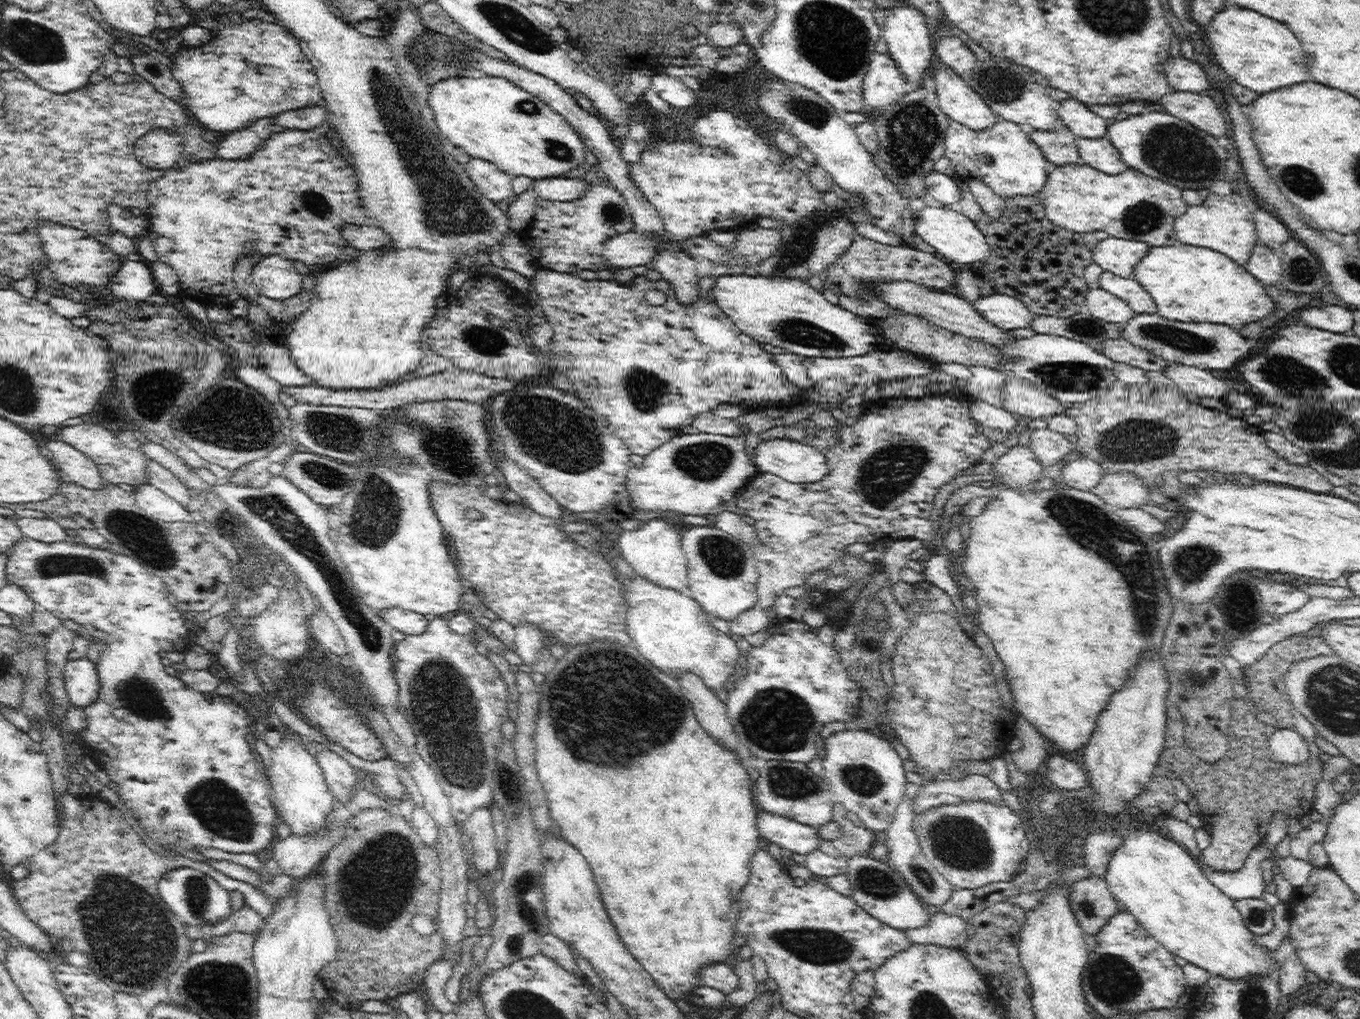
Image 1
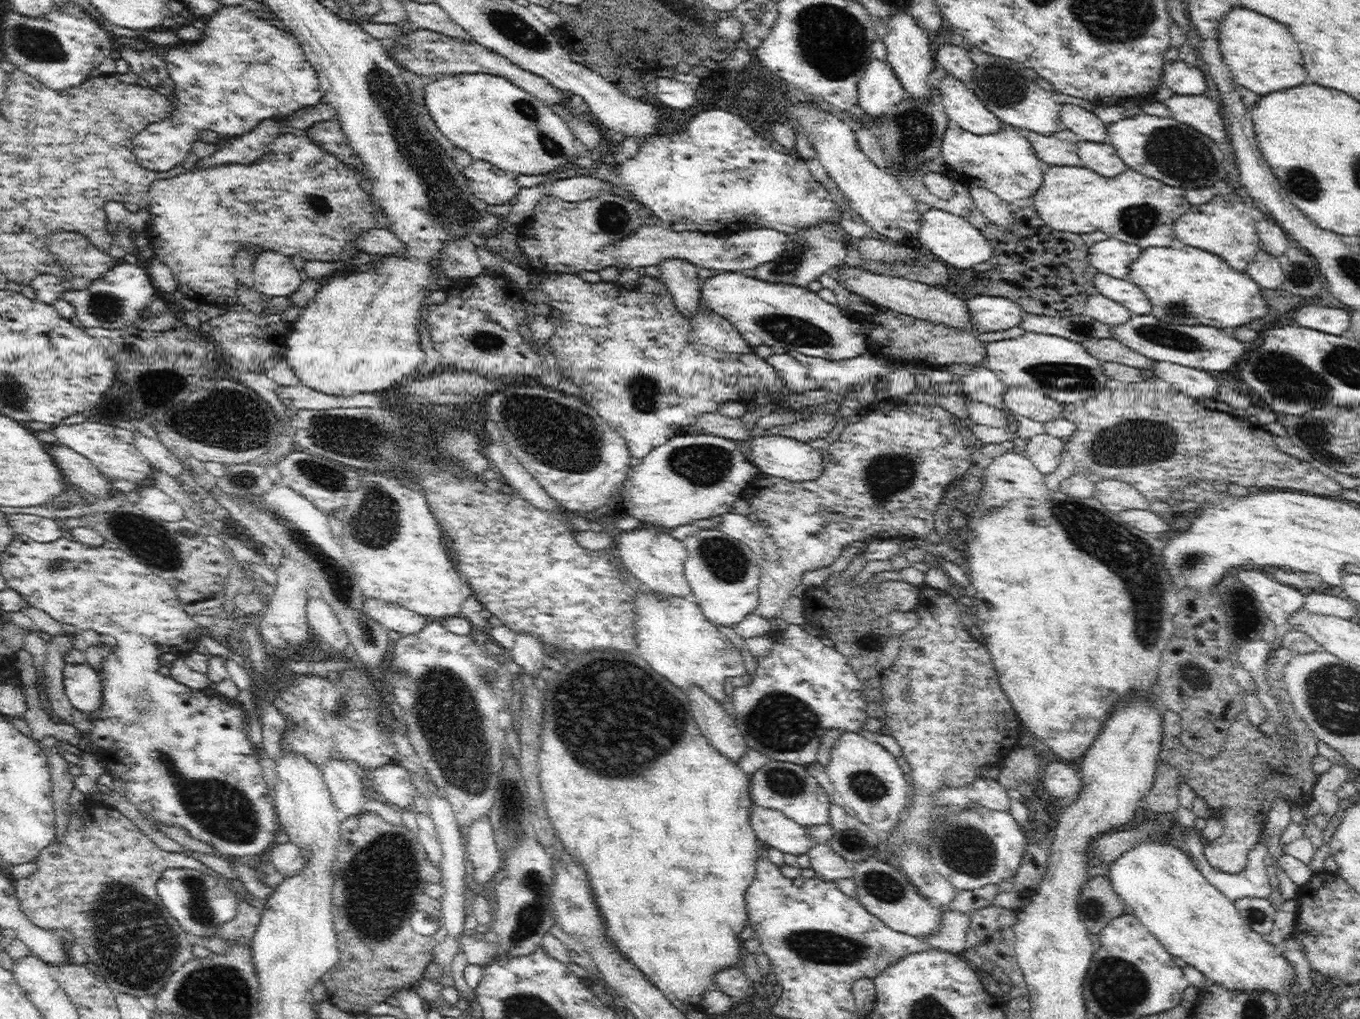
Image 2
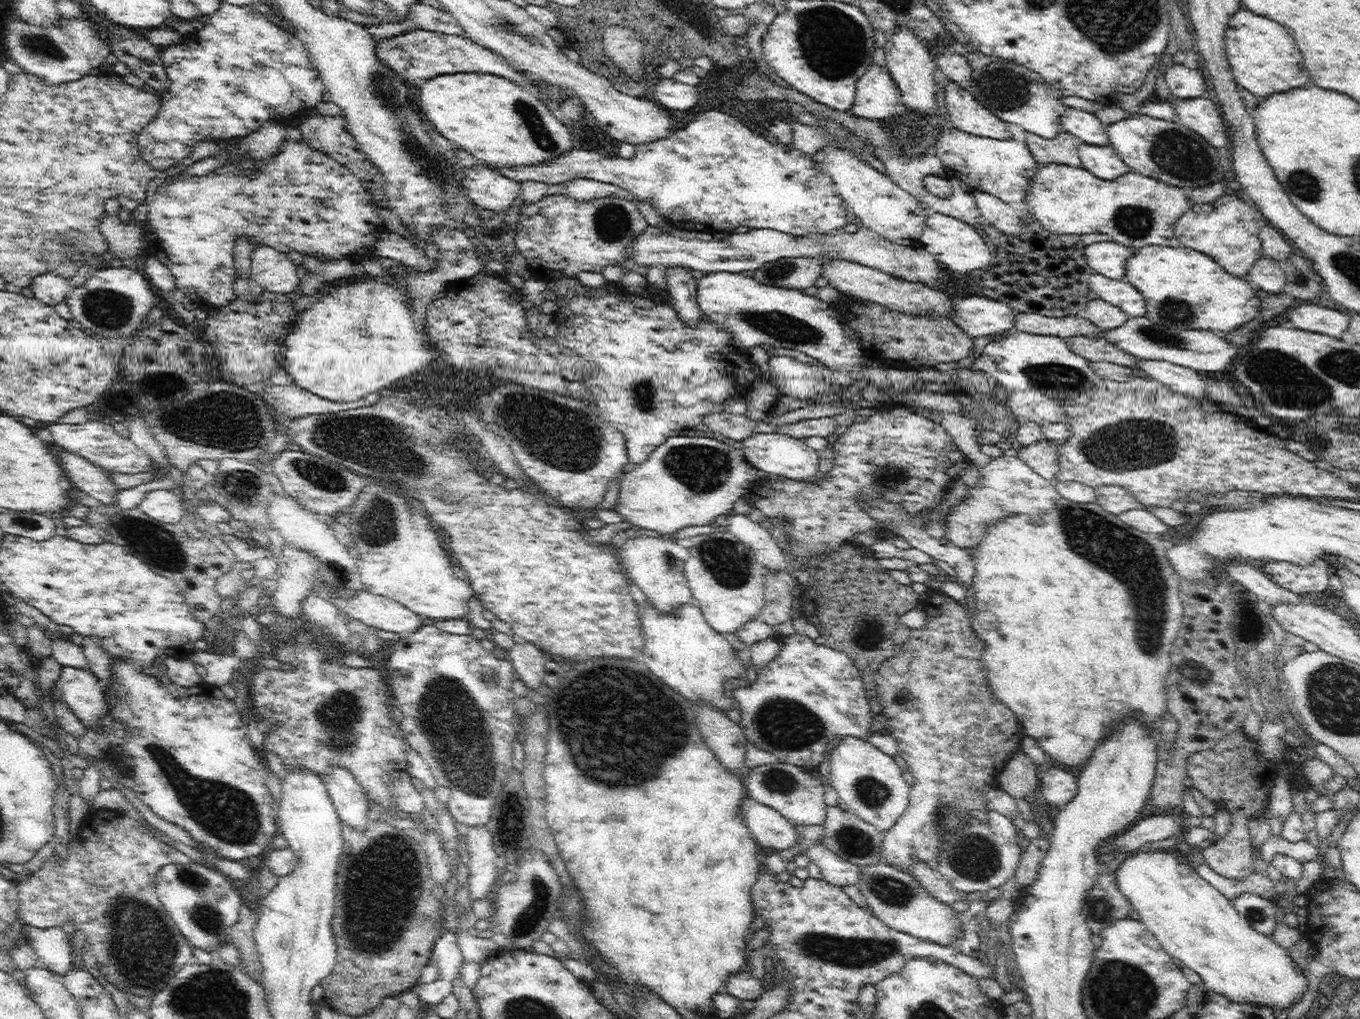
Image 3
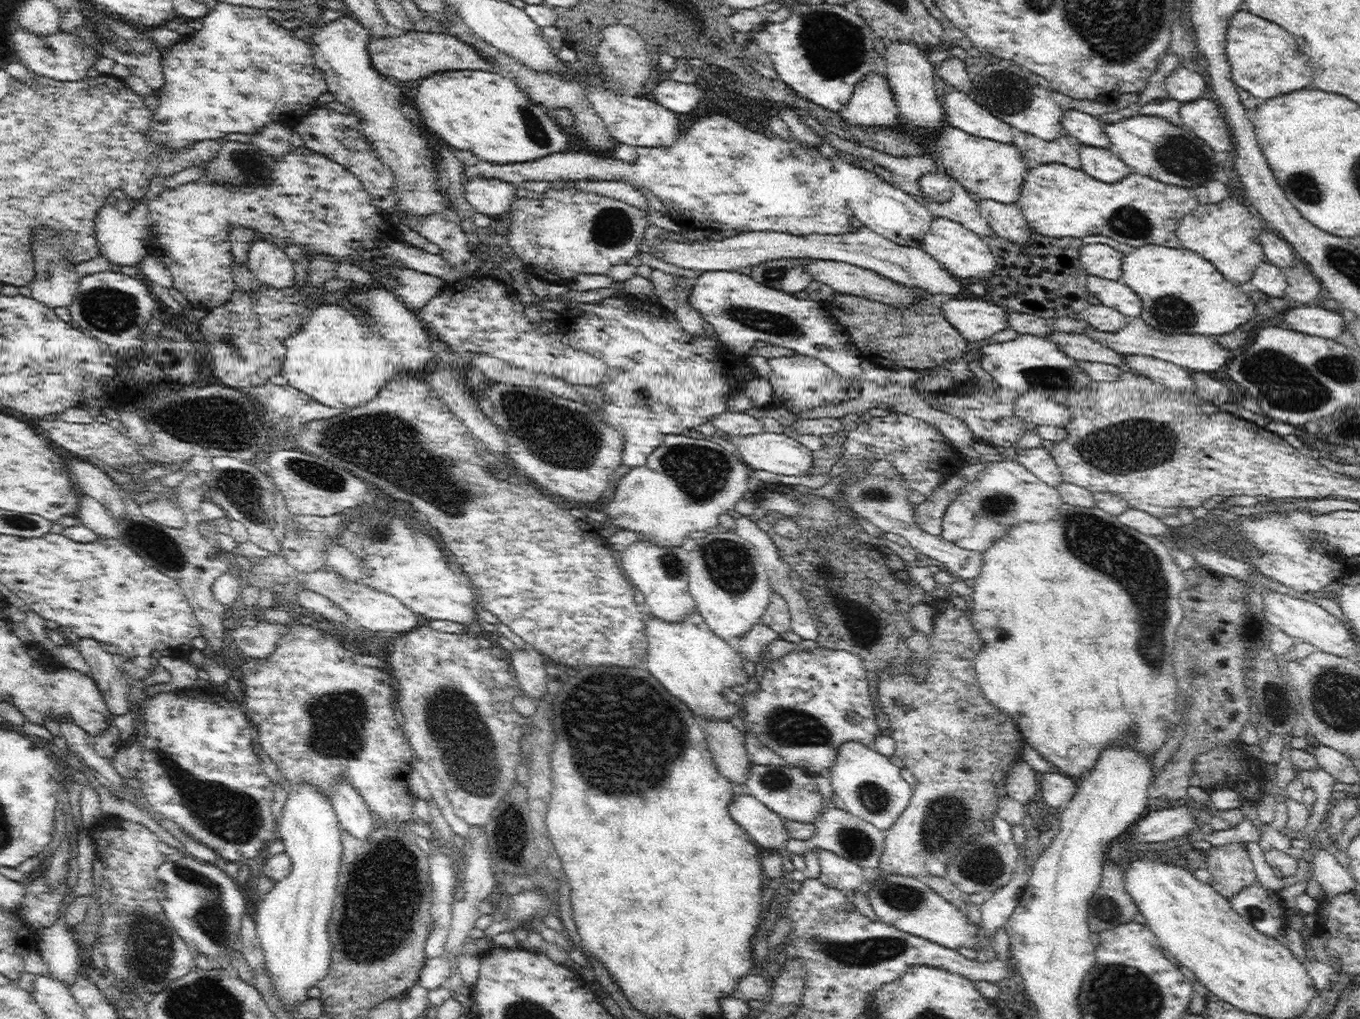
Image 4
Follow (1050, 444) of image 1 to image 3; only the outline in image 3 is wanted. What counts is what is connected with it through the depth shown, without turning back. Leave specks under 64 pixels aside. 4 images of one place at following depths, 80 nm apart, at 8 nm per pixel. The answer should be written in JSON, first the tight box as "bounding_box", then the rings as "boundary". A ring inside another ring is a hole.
{"bounding_box":[1017,440,1059,482],"boundary":[[[1044,440],[1034,446],[1021,447],[1017,455],[1020,461],[1030,466],[1034,473],[1044,480],[1056,482],[1059,478],[1059,466],[1056,460],[1057,448]]]}

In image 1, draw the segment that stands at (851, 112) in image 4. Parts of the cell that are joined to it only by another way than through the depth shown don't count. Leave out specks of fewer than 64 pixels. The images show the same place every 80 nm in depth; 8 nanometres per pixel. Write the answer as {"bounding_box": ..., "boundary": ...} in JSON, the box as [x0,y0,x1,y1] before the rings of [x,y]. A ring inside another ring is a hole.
{"bounding_box":[862,54,908,110],"boundary":[[[889,54],[871,56],[862,80],[862,100],[870,110],[884,110],[902,98],[908,88]]]}

